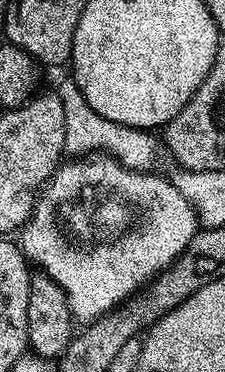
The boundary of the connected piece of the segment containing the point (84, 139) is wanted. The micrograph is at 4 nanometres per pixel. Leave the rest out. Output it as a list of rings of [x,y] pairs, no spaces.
[[[66,77],[56,87],[59,99],[62,101],[62,111],[65,112],[65,138],[63,140],[64,151],[67,156],[88,156],[90,153],[107,153],[122,163],[127,169],[148,171],[153,168],[152,160],[156,157],[156,145],[158,149],[158,137],[155,132],[139,129],[138,127],[126,127],[113,120],[105,119],[99,115],[82,95],[81,88],[75,80]]]

